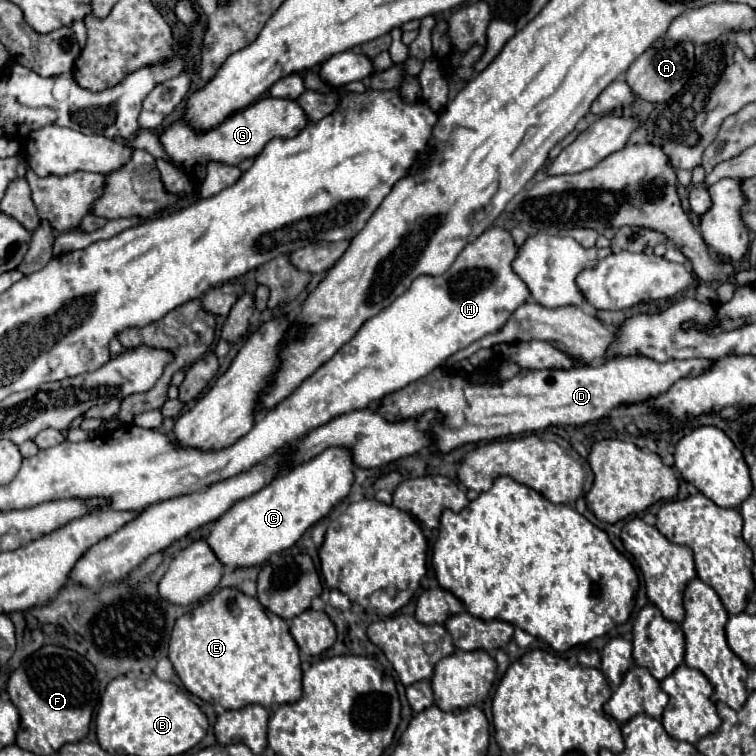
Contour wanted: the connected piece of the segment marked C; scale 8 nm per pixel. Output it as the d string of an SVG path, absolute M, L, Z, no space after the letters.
M339 447L325 449L311 461L275 477L275 481L265 485L259 493L235 503L231 511L215 521L205 541L223 567L247 569L261 565L271 555L295 545L311 525L323 519L349 493L351 483L351 455Z

